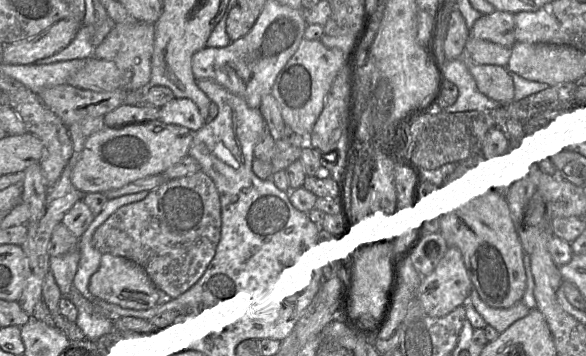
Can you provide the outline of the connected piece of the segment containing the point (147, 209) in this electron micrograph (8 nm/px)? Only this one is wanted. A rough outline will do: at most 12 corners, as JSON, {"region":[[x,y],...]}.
{"region":[[203,170],[94,232],[172,300],[212,263],[221,203]]}

